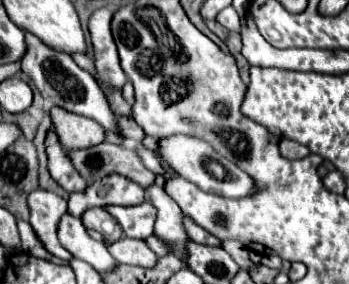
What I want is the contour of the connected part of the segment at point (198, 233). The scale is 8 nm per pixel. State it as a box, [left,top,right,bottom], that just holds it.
[184,217,222,247]

